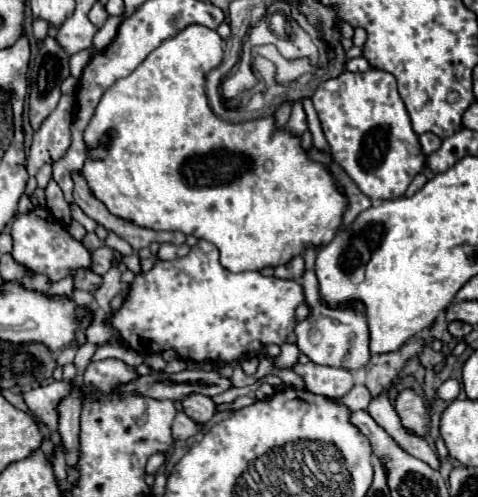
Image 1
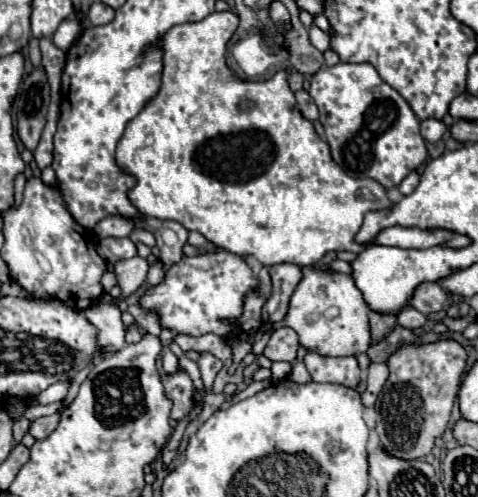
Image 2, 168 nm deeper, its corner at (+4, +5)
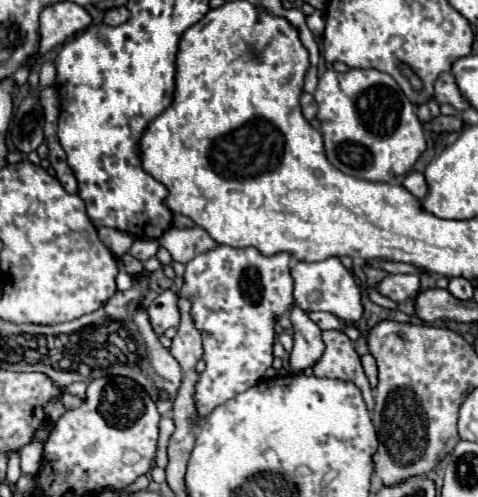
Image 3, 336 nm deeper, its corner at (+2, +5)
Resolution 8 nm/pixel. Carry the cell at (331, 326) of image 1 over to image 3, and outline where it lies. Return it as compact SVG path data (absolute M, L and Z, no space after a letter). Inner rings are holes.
M328 257L324 261L306 263L298 261L292 269L294 279L294 299L306 311L330 311L340 315L346 321L360 321L362 317L362 303L360 303L360 289L354 283L350 271L340 263L338 257Z

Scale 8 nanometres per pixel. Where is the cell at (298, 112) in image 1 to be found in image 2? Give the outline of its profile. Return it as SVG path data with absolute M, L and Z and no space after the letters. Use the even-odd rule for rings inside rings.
M296 91L296 109L304 115L304 119L314 121L318 119L318 109L314 105L314 101L310 99L310 95L306 91Z

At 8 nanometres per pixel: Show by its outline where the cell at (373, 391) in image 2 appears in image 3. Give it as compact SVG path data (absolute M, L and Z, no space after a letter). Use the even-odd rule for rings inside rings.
M366 353L366 355L362 355L360 359L362 359L362 367L364 367L364 373L366 373L370 385L376 387L376 383L378 383L378 371L376 371L376 361L374 361L374 357L372 357L370 353Z

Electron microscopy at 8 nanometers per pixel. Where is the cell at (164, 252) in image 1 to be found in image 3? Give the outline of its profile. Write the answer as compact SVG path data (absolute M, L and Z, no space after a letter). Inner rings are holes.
M218 245L216 249L188 261L180 297L186 297L192 303L190 317L194 327L202 335L202 347L204 347L202 361L206 363L206 369L198 375L194 387L194 405L196 405L198 421L204 421L208 413L214 411L214 407L226 403L228 399L256 385L264 377L266 369L272 367L274 361L272 345L276 335L274 327L278 323L278 317L290 313L290 309L296 303L292 295L294 287L290 277L290 259L292 259L290 253L276 253L274 257L266 257L258 253L258 249L254 247L236 249L228 245Z

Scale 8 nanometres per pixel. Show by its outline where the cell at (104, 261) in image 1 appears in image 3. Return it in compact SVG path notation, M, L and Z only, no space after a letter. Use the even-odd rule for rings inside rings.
M136 239L134 245L130 247L130 255L134 255L140 261L146 261L154 257L160 249L160 243L156 239Z

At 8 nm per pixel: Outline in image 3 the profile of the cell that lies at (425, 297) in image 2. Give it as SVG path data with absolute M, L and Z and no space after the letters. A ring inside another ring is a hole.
M390 273L386 275L378 285L376 291L396 303L404 301L404 299L412 299L416 297L416 293L420 291L420 279L418 275L406 275L406 273Z

